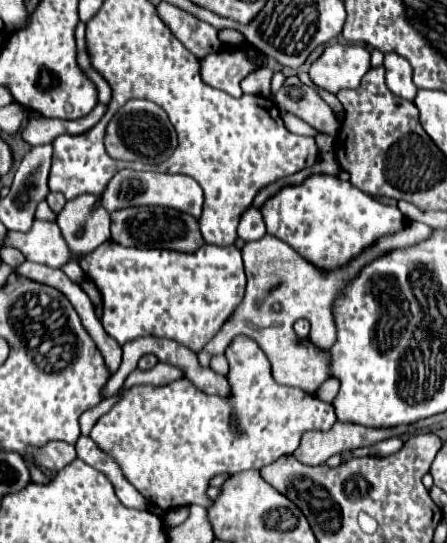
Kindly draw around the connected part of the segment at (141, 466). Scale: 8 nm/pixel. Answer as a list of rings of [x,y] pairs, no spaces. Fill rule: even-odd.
[[[235,337],[225,351],[229,361],[229,385],[231,397],[223,399],[199,391],[189,379],[179,379],[169,385],[137,385],[125,389],[119,401],[95,423],[91,435],[93,441],[123,469],[125,479],[155,507],[165,511],[183,505],[209,507],[213,501],[207,497],[207,483],[215,475],[241,473],[247,469],[261,469],[283,455],[291,455],[305,431],[329,431],[337,421],[333,405],[319,401],[301,389],[275,383],[271,377],[269,359],[261,347],[249,337]],[[231,419],[237,419],[241,435],[231,431]]]

